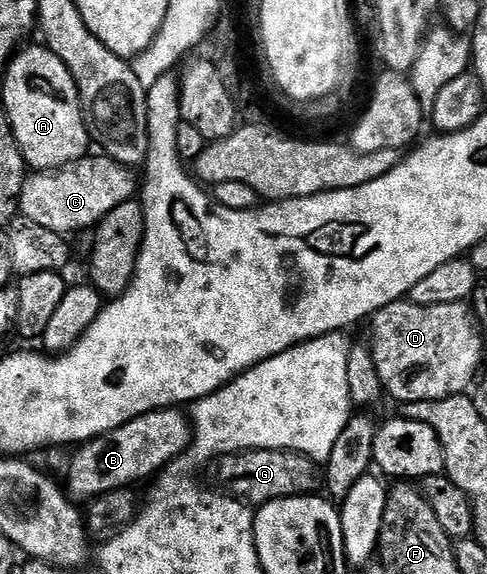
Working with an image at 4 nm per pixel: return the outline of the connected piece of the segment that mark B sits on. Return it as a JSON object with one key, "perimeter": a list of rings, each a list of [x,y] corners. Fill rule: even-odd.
{"perimeter":[[[181,408],[157,409],[140,415],[111,433],[94,437],[77,446],[70,470],[66,473],[64,488],[71,498],[93,499],[113,489],[133,486],[133,481],[153,478],[162,472],[170,462],[186,452],[192,436],[192,421]],[[83,481],[83,485],[81,485]]]}

